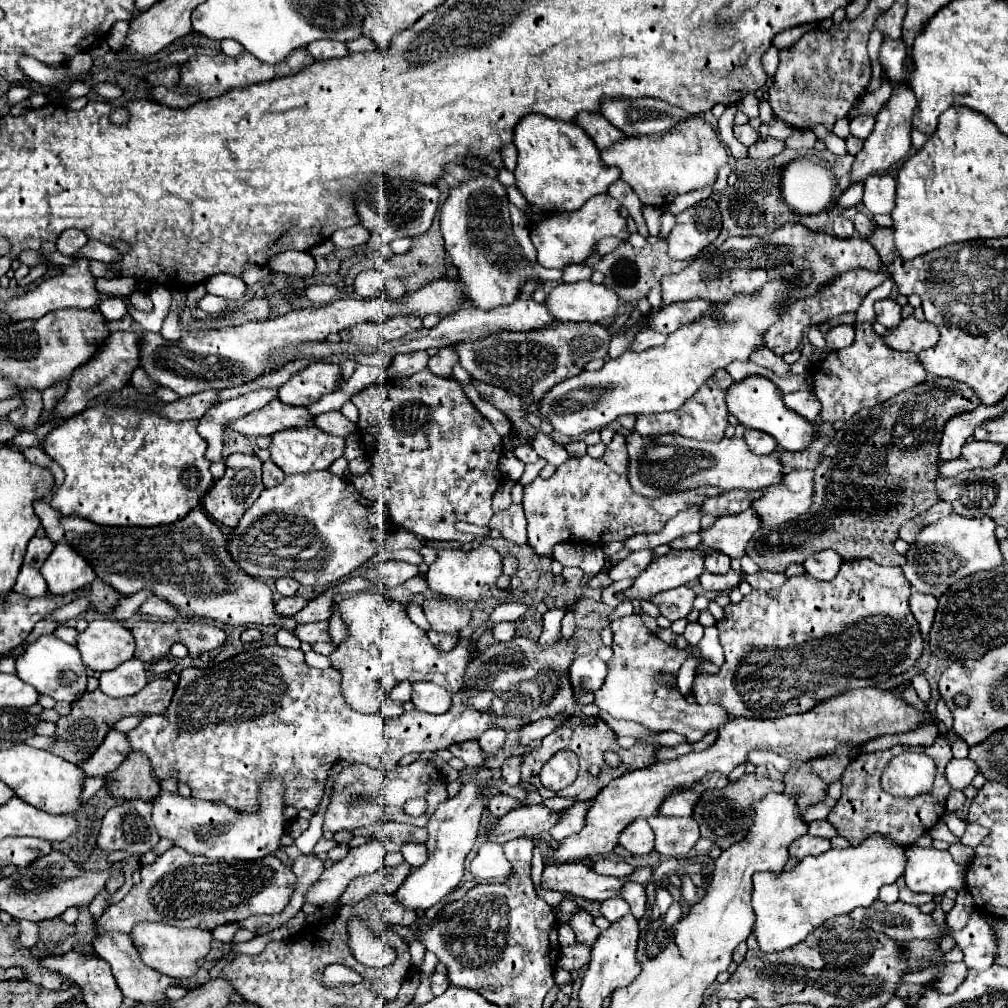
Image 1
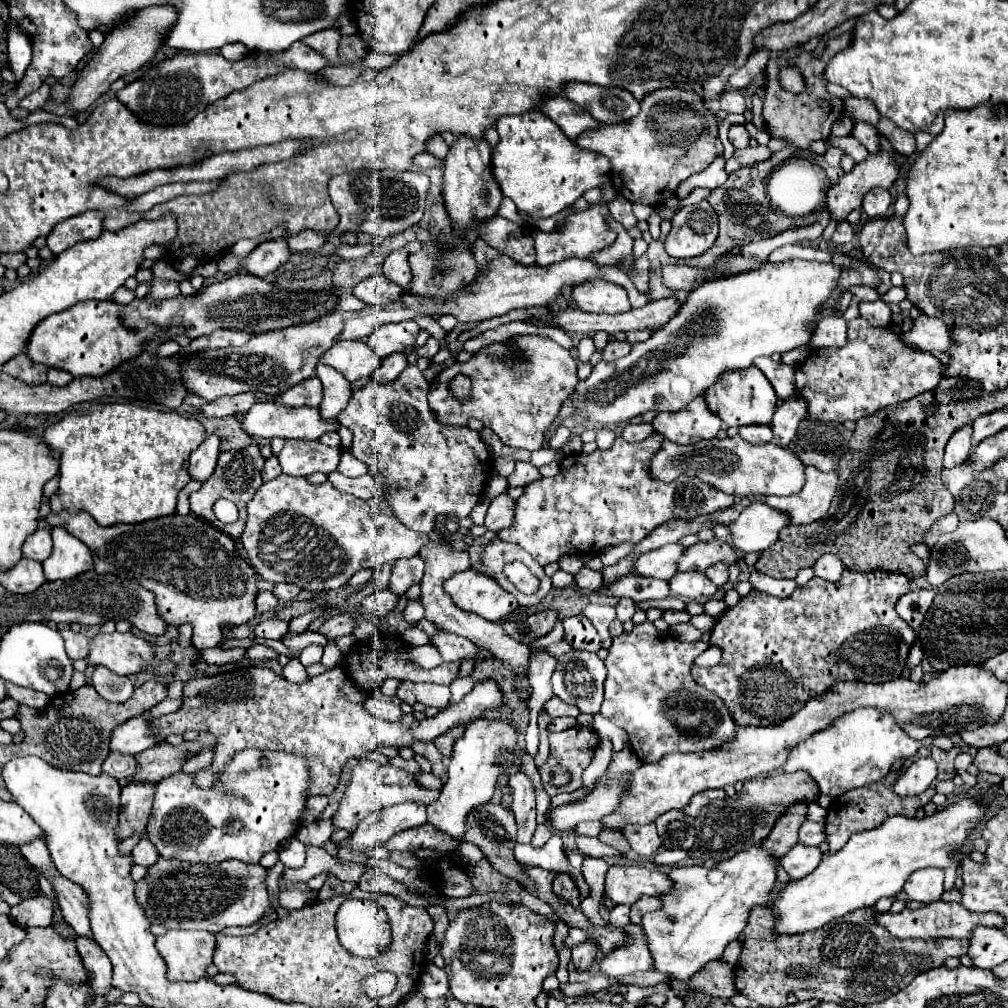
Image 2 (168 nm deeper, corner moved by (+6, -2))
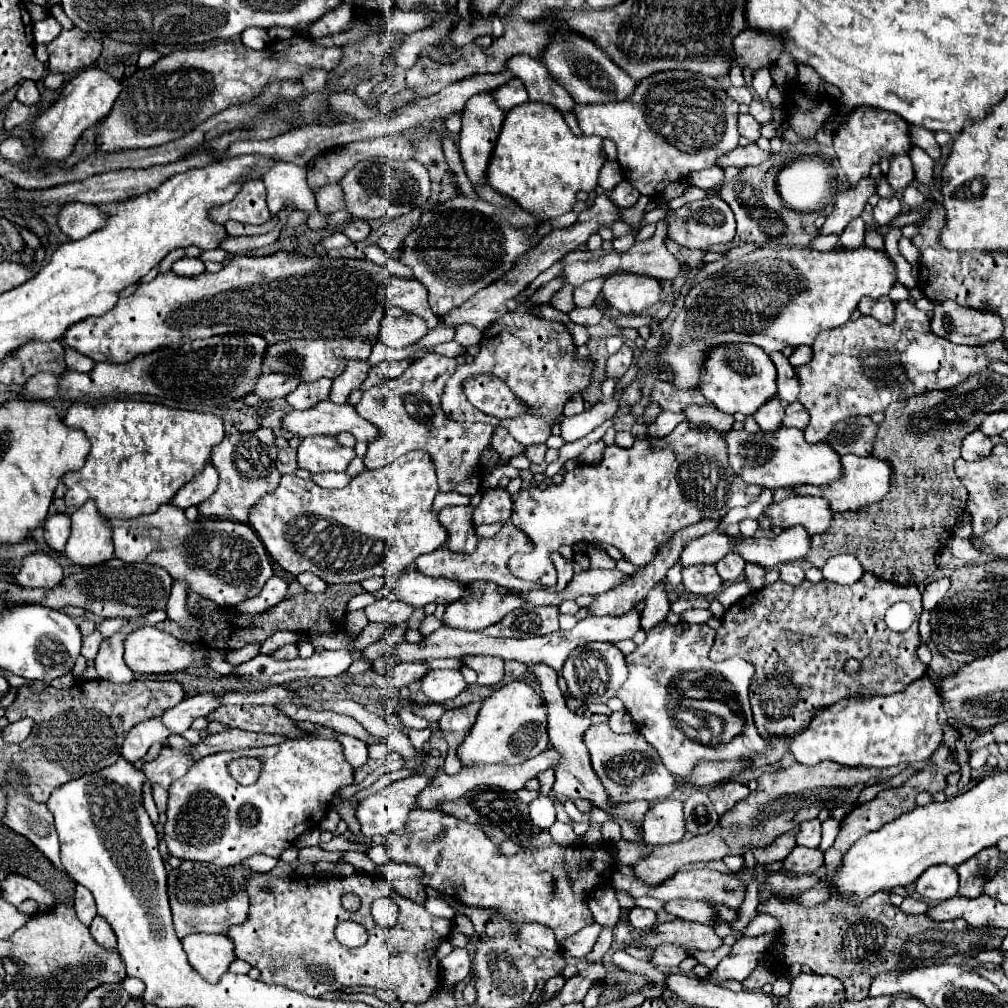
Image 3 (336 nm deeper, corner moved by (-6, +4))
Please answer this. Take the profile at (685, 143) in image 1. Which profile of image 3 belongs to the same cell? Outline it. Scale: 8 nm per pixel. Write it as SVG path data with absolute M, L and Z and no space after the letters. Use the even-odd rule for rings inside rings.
M681 70L659 72L657 76L649 76L649 80L637 84L637 92L621 104L577 104L575 116L585 136L595 134L615 142L617 162L621 164L625 178L643 196L649 198L659 196L669 184L685 182L691 172L715 166L723 154L737 148L739 140L737 132L739 104L725 94L725 90L719 86L715 78Z

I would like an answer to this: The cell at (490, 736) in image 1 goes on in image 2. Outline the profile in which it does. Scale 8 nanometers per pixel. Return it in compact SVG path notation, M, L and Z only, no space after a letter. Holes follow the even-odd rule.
M479 718L477 722L471 722L463 736L455 742L453 754L447 764L447 782L441 788L439 798L429 804L429 824L437 826L445 834L463 840L465 836L465 818L469 810L487 804L493 798L497 778L507 772L507 768L515 762L519 762L521 750L517 746L517 726L507 720L485 720Z

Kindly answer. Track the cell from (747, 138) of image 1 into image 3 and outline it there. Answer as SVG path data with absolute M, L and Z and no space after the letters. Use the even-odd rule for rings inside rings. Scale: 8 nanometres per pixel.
M739 114L739 134L751 142L757 142L761 138L759 122L751 114Z

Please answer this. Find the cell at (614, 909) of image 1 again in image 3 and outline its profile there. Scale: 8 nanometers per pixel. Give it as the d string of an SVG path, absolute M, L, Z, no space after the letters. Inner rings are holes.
M635 906L629 912L629 922L637 930L649 930L649 928L653 928L657 924L657 916L655 916L653 910L645 910L645 908L637 908Z

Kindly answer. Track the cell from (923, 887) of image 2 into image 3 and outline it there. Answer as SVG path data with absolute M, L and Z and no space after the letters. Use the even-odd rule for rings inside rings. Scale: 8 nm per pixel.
M945 864L927 868L921 874L921 880L917 880L915 888L927 900L943 902L947 898L953 898L953 896L957 896L957 888L959 888L957 870L953 866L945 866Z

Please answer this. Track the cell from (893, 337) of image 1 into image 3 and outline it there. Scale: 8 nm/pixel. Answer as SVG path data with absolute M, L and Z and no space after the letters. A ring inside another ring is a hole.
M953 300L935 304L931 316L931 332L953 344L981 346L1001 338L1001 318L953 304Z

